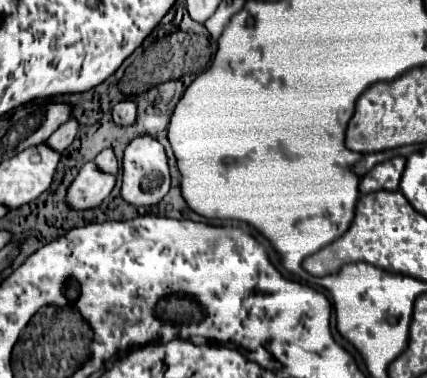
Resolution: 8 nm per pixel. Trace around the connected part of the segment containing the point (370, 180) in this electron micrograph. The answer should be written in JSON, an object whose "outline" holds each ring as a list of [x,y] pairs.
{"outline":[[[394,157],[390,161],[384,161],[376,165],[372,171],[368,171],[362,181],[360,181],[360,191],[362,193],[372,193],[372,191],[396,191],[402,171],[406,167],[404,157]]]}

